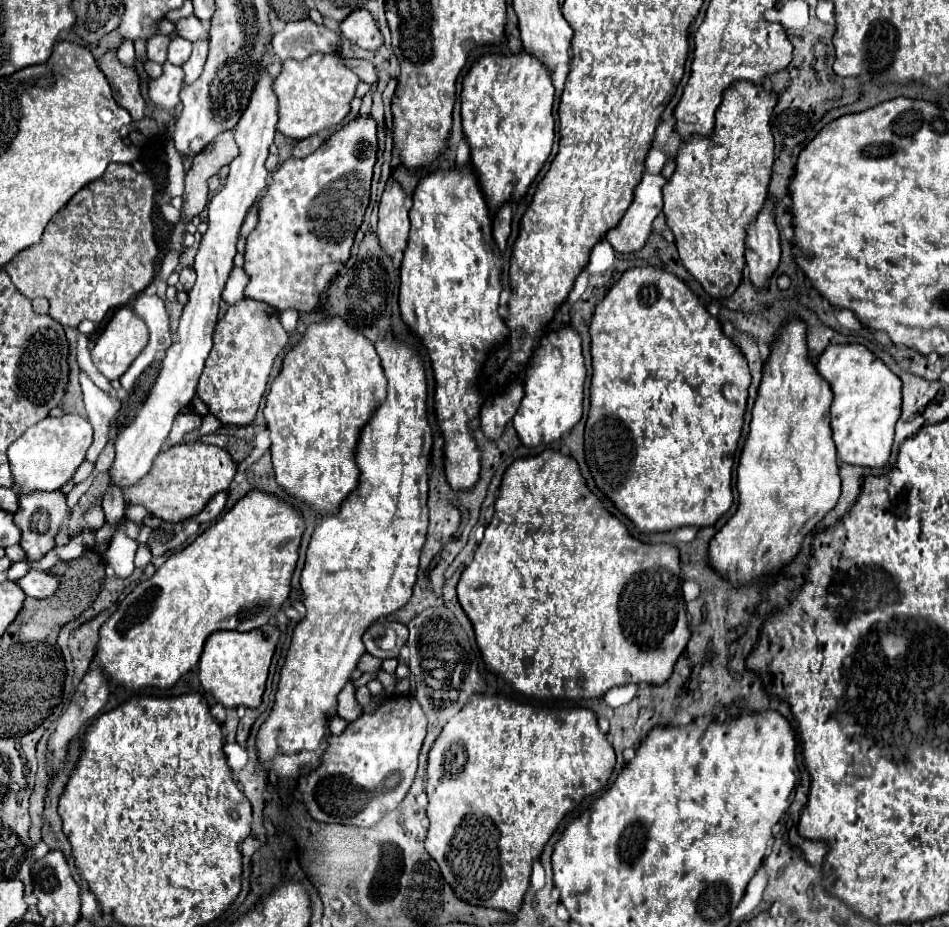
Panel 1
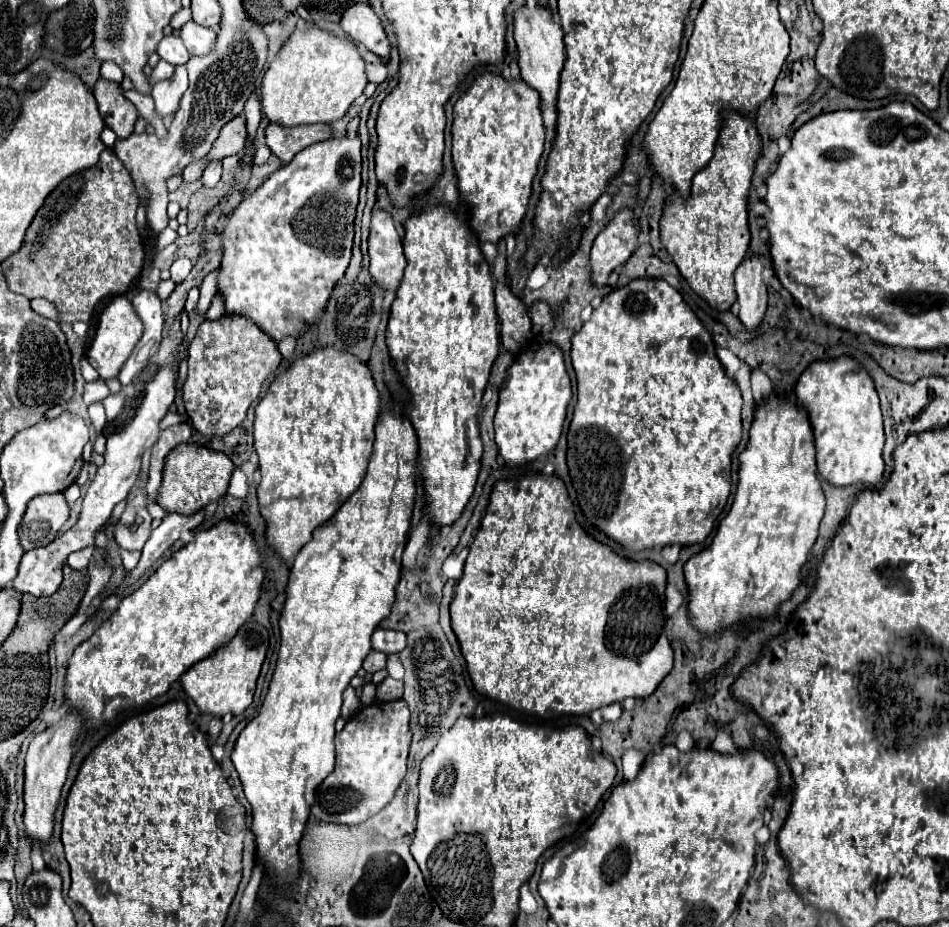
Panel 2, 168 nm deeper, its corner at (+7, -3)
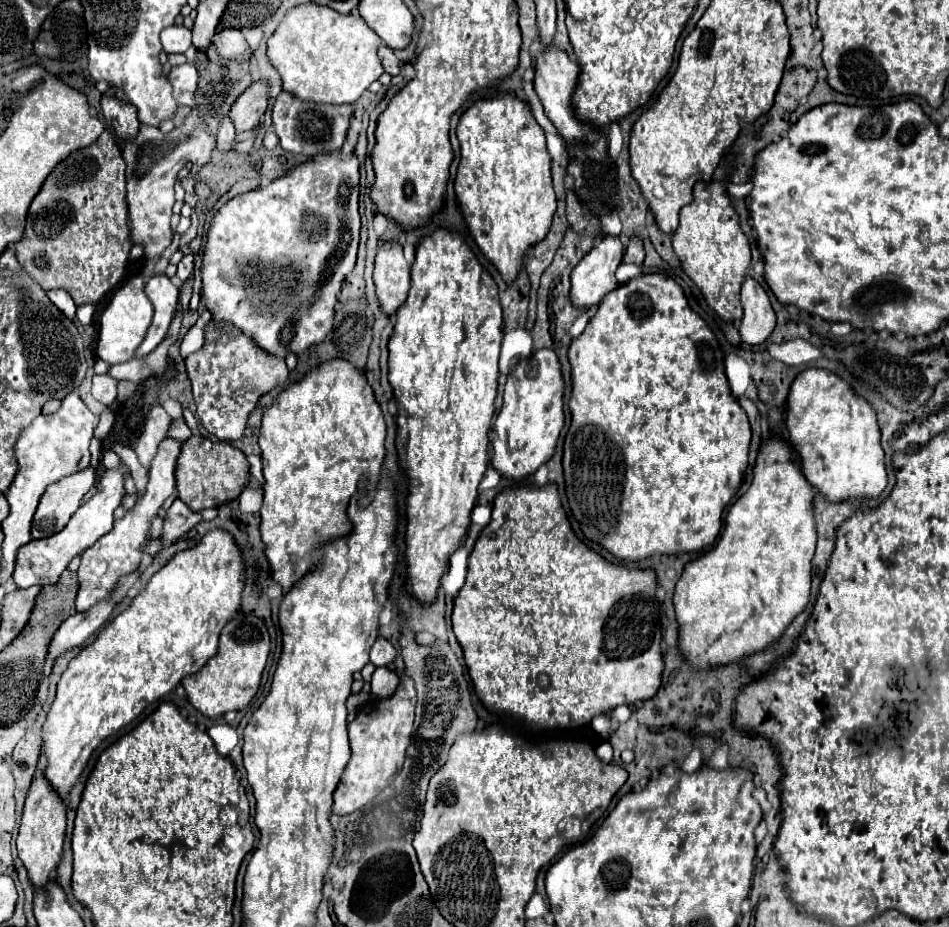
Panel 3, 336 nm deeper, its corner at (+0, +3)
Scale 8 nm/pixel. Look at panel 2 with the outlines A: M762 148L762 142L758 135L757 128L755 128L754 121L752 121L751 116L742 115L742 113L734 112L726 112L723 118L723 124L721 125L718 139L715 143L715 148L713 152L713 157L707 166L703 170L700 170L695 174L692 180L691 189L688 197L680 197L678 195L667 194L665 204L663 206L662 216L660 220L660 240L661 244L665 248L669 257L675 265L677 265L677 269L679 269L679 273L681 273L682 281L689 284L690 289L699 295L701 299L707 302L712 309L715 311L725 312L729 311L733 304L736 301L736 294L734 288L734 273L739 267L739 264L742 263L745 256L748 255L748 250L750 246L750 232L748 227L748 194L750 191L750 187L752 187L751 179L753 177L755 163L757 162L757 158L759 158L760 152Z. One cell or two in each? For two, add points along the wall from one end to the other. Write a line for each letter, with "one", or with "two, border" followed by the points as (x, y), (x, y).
A: one

